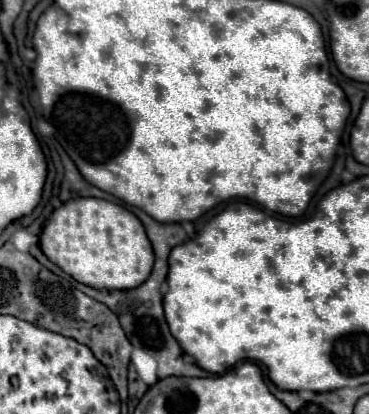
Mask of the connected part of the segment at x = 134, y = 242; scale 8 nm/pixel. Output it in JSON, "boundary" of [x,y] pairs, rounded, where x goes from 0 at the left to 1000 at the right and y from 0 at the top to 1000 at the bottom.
{"boundary":[[[206,478],[146,507],[141,531],[108,565],[108,599],[157,647],[168,647],[201,676],[249,696],[287,696],[287,700],[374,696],[401,676],[417,643],[412,589],[390,560],[385,536],[336,498],[271,478]]]}

